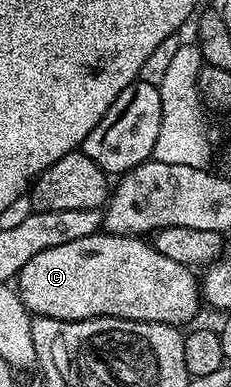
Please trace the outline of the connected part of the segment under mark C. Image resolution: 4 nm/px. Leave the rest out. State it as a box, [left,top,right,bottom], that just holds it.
[16,230,200,326]

